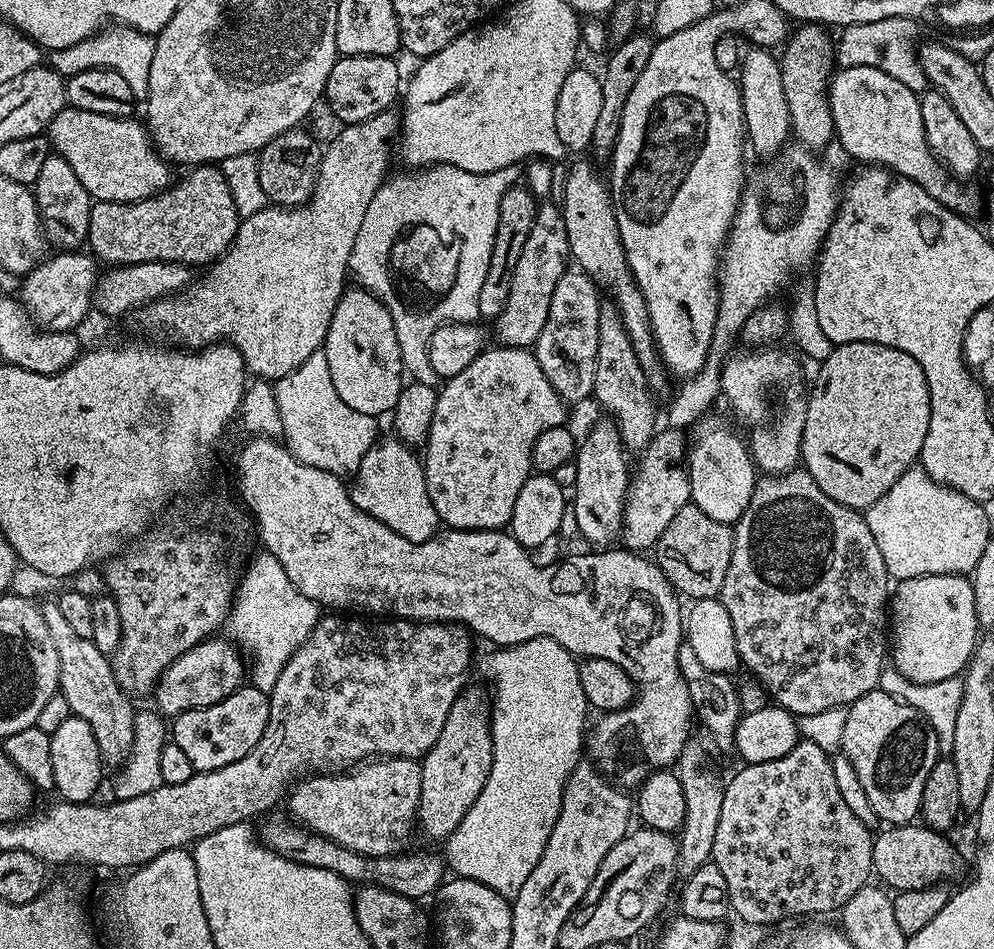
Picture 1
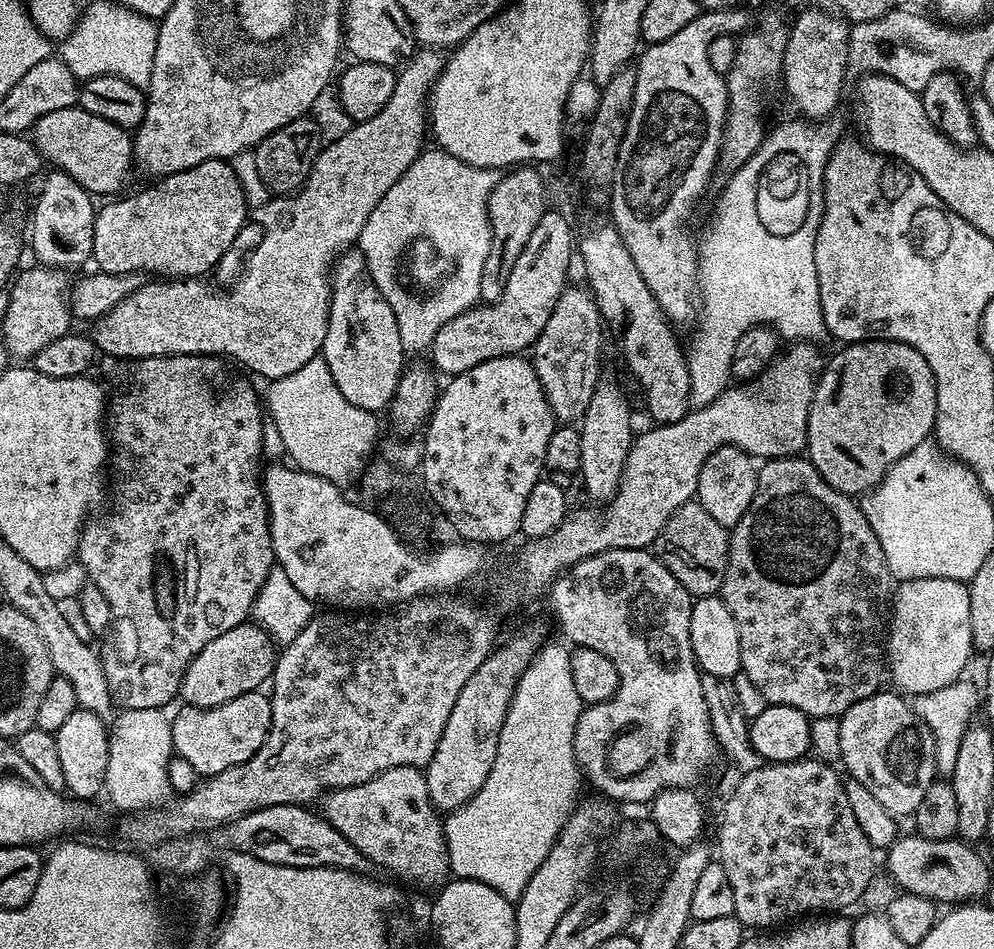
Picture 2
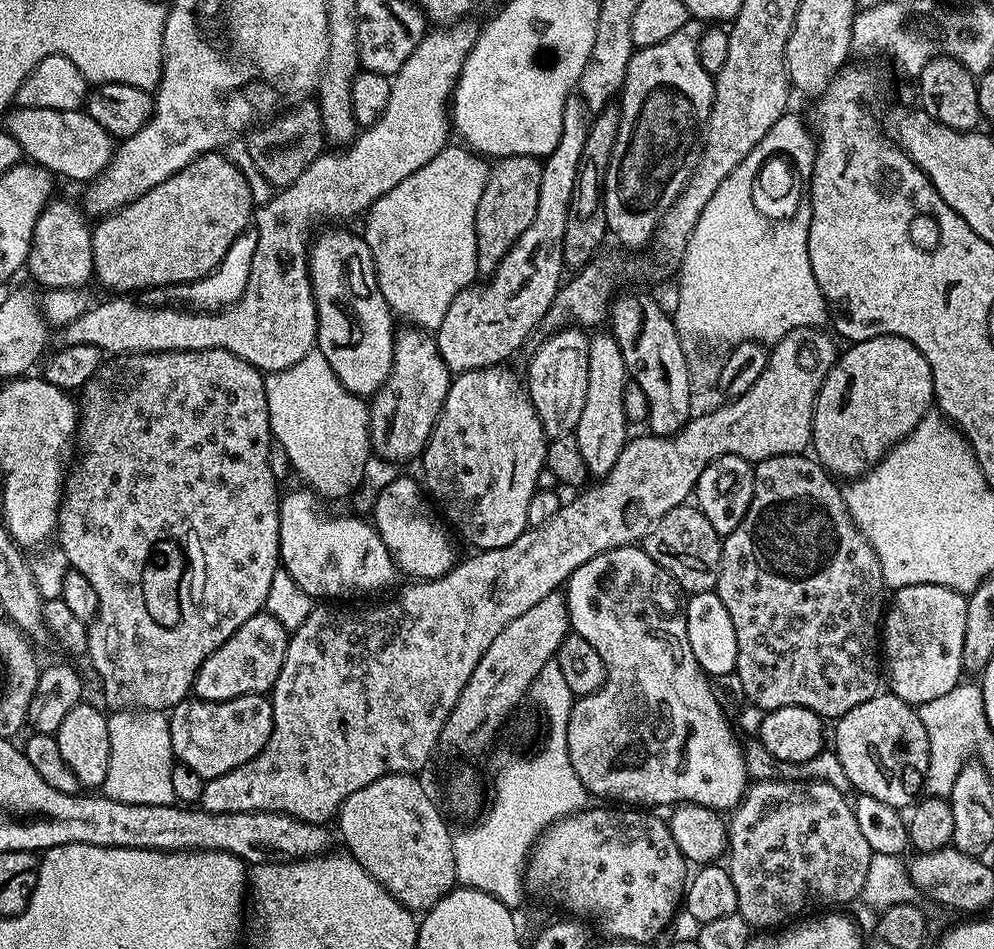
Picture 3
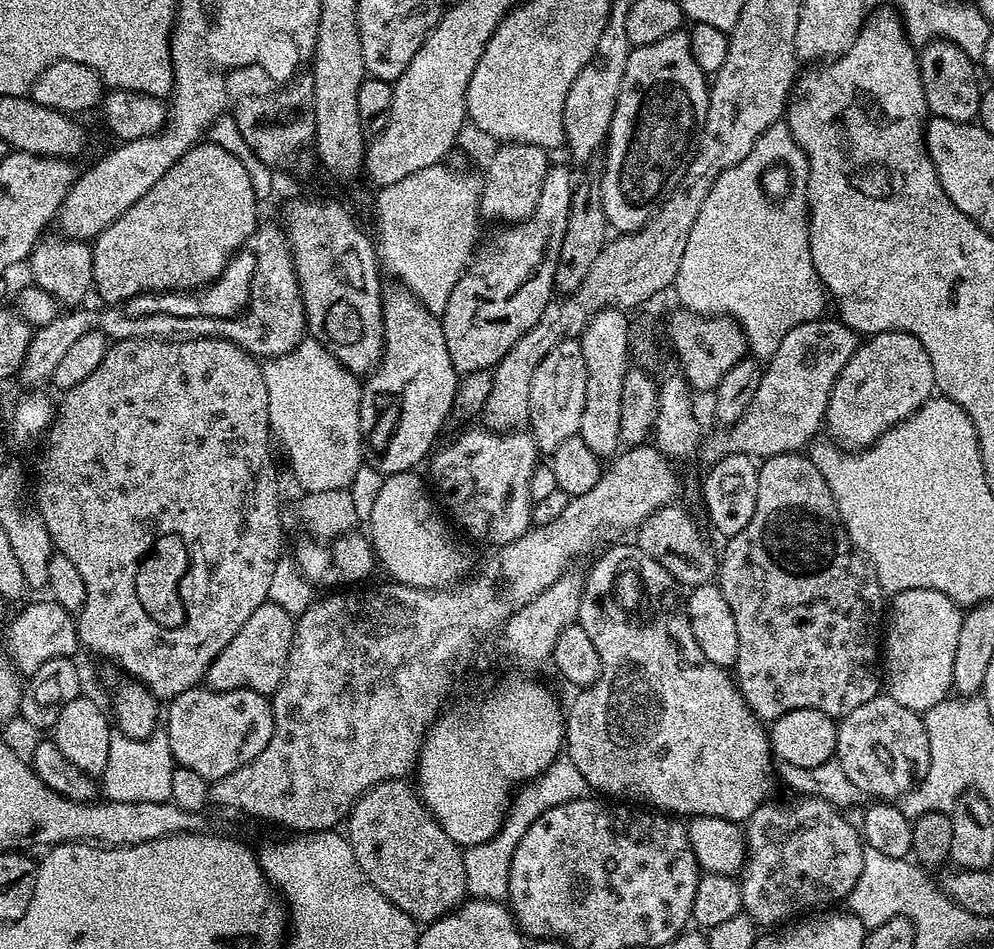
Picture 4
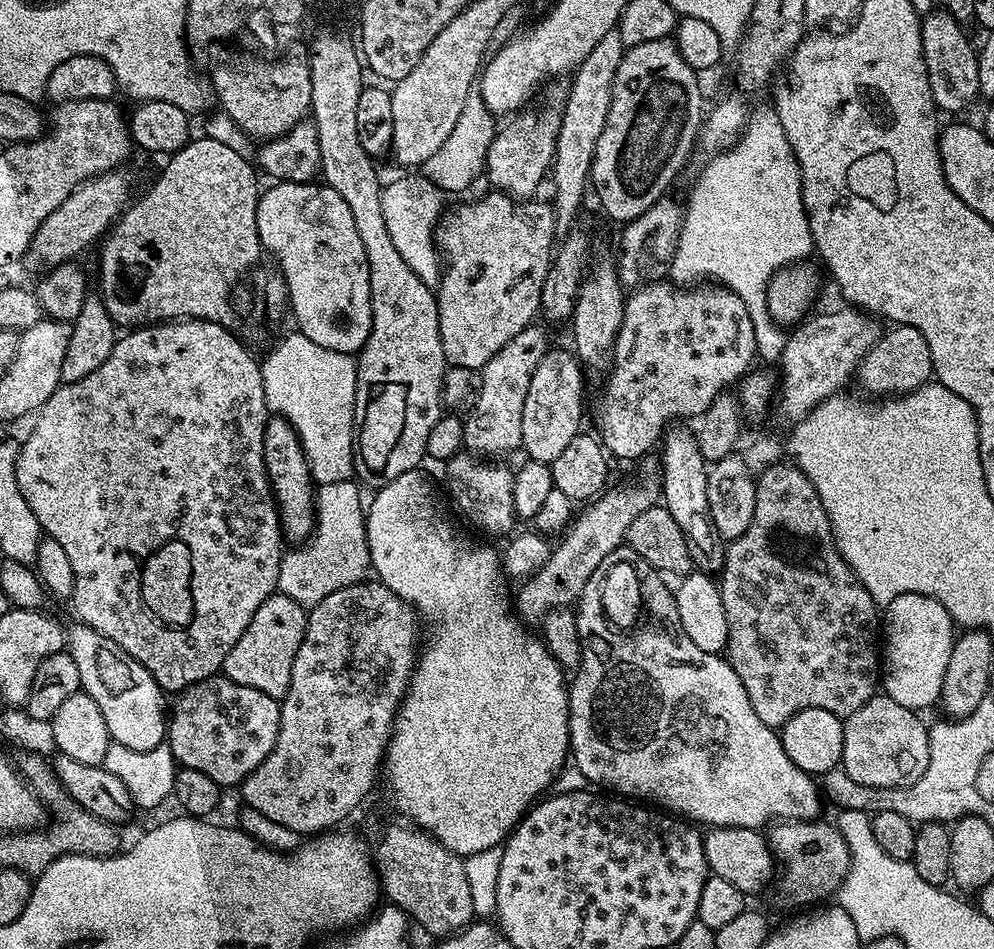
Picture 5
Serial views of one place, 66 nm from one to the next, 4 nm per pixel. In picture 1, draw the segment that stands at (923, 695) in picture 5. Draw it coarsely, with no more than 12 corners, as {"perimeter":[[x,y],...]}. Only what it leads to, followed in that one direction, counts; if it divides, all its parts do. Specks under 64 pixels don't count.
{"perimeter":[[967,575],[890,596],[890,664],[925,684],[960,676],[977,639]]}

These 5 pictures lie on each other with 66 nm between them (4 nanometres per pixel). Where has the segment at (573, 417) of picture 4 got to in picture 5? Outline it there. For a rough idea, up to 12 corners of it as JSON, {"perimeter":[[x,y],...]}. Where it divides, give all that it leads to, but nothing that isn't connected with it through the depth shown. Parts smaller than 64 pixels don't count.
{"perimeter":[[549,350],[522,406],[522,452],[549,466],[582,432],[585,373]]}

